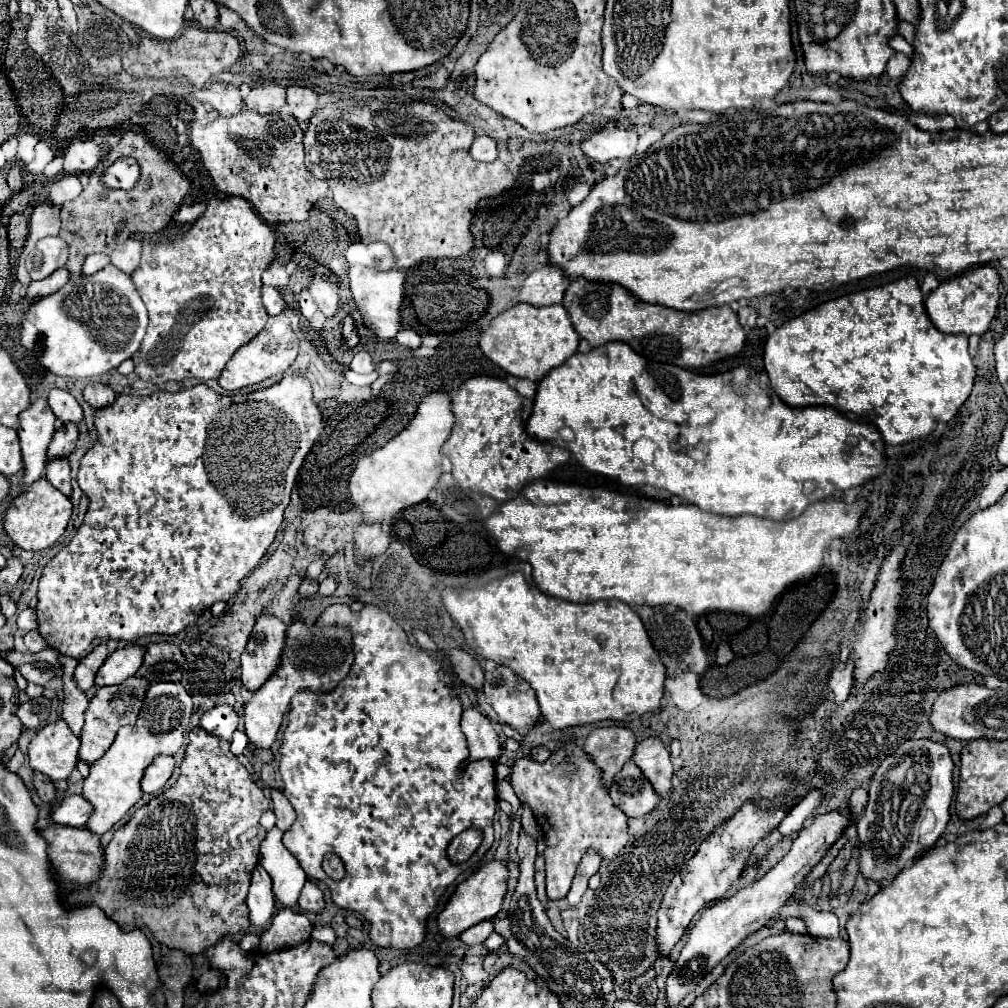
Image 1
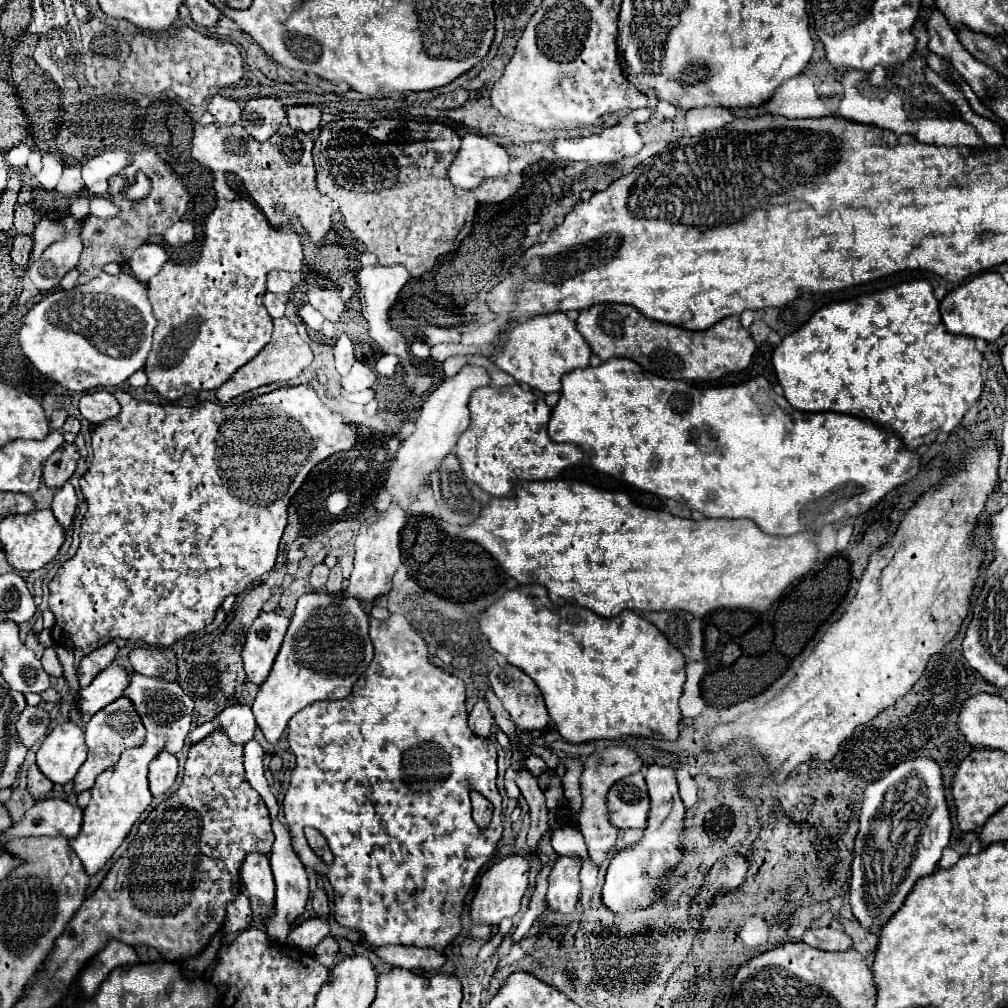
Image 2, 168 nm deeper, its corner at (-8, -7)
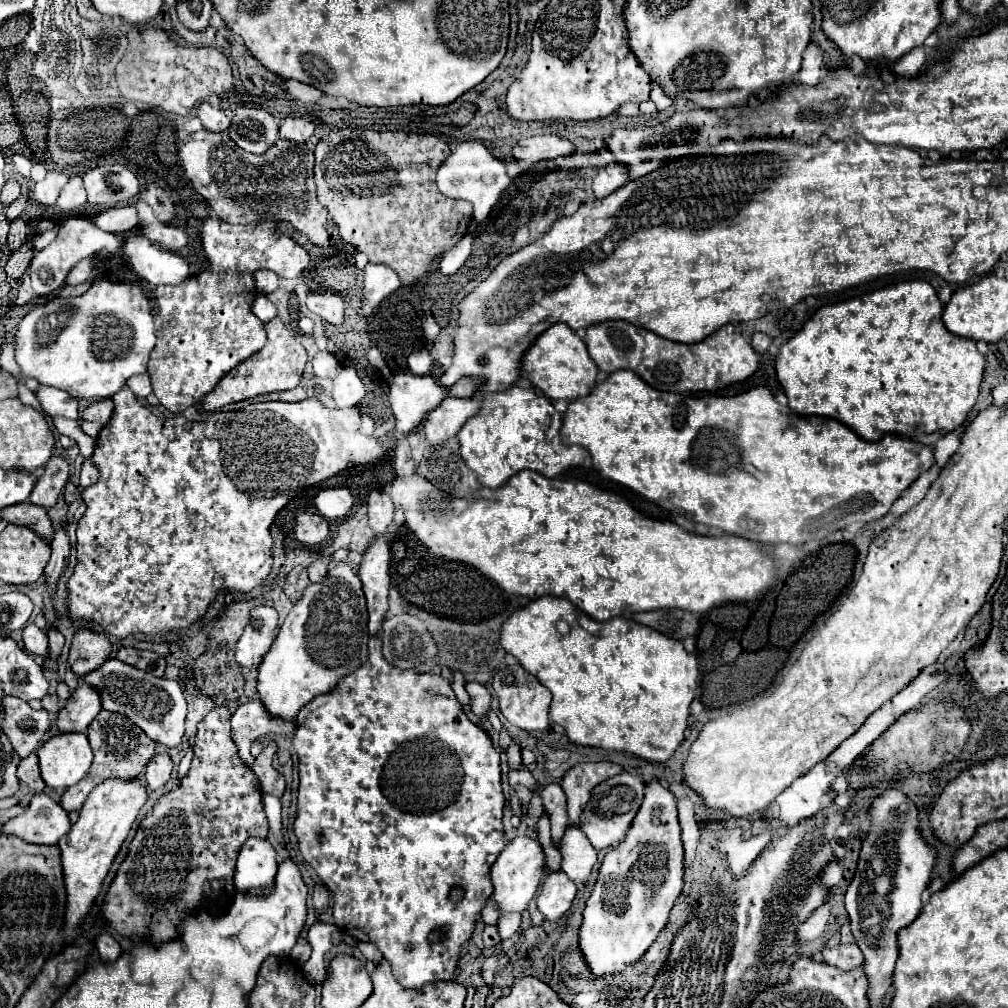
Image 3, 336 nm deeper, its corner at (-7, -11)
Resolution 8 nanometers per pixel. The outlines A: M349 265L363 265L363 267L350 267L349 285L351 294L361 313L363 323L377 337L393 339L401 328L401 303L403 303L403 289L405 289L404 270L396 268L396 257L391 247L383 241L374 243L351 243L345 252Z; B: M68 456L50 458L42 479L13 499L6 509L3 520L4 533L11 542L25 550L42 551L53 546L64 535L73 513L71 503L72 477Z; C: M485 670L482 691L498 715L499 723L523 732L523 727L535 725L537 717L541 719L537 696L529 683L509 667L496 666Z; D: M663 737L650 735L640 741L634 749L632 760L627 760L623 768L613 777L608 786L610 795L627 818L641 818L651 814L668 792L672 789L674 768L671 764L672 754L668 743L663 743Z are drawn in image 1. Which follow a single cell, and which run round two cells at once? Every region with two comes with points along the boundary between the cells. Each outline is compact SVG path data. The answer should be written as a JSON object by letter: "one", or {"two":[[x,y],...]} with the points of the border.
{"A":{"two":[[363,267],[369,266],[378,270],[395,269]]},"B":{"two":[[46,475],[59,490],[68,496]]},"C":"one","D":{"two":[[632,759],[646,778],[661,797]]}}

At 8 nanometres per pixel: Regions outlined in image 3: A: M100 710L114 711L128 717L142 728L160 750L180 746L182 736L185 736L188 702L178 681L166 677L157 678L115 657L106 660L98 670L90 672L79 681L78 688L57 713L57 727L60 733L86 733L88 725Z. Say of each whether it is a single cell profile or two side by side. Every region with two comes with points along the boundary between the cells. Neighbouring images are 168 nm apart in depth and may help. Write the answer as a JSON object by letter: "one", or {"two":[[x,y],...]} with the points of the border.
{"A":{"two":[[82,680],[97,691],[101,698],[103,709]]}}

